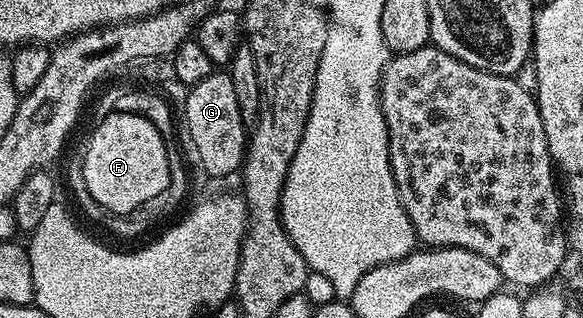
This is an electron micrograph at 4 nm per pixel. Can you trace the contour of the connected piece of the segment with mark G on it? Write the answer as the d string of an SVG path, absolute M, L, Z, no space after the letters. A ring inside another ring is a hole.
M215 72L209 74L200 84L189 87L186 98L186 130L190 133L190 142L198 153L198 162L214 178L222 178L241 167L246 157L248 127L243 124L240 116L240 104L236 100L236 88L232 88L229 73Z

